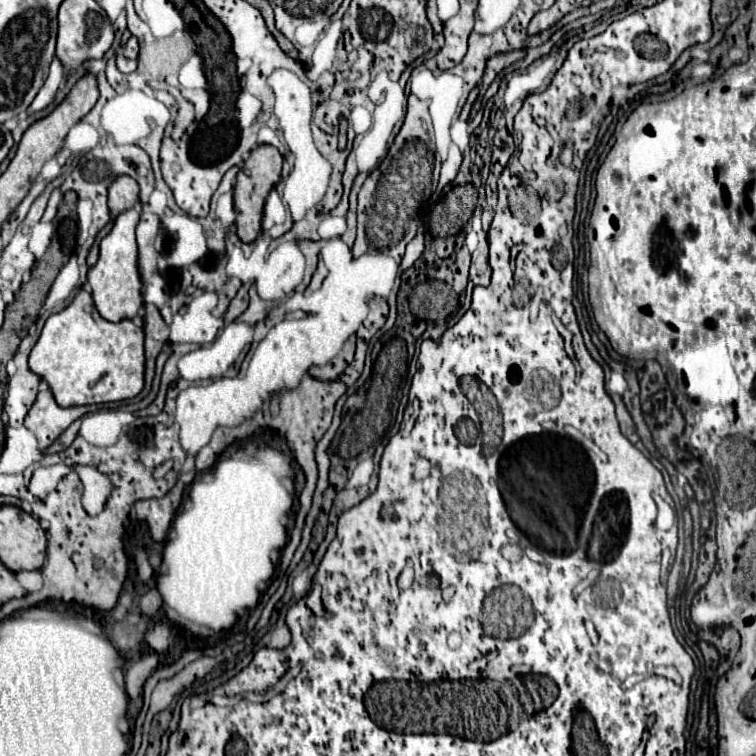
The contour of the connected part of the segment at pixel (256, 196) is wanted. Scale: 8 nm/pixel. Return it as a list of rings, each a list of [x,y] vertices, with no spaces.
[[[257,146],[249,160],[243,164],[243,168],[237,174],[237,184],[233,188],[233,202],[235,202],[235,212],[237,212],[237,220],[235,220],[235,228],[237,228],[237,236],[241,242],[253,242],[259,232],[261,232],[261,218],[263,218],[263,204],[265,198],[269,194],[269,190],[279,182],[279,174],[281,174],[281,162],[283,156],[275,146]]]

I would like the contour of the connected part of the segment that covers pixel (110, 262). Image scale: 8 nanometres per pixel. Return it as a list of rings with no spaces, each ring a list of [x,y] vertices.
[[[129,208],[129,212],[121,212],[115,218],[111,232],[101,240],[99,246],[99,260],[87,272],[87,284],[91,296],[95,300],[97,312],[109,322],[121,322],[125,318],[135,318],[139,308],[143,306],[141,296],[141,276],[137,270],[137,242],[135,242],[135,228],[141,216],[141,208]]]

